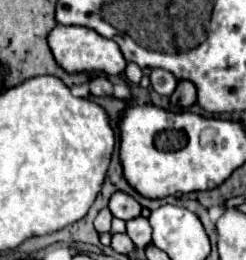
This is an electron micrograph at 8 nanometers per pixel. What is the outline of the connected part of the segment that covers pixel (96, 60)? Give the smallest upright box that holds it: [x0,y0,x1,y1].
[48,25,126,75]

